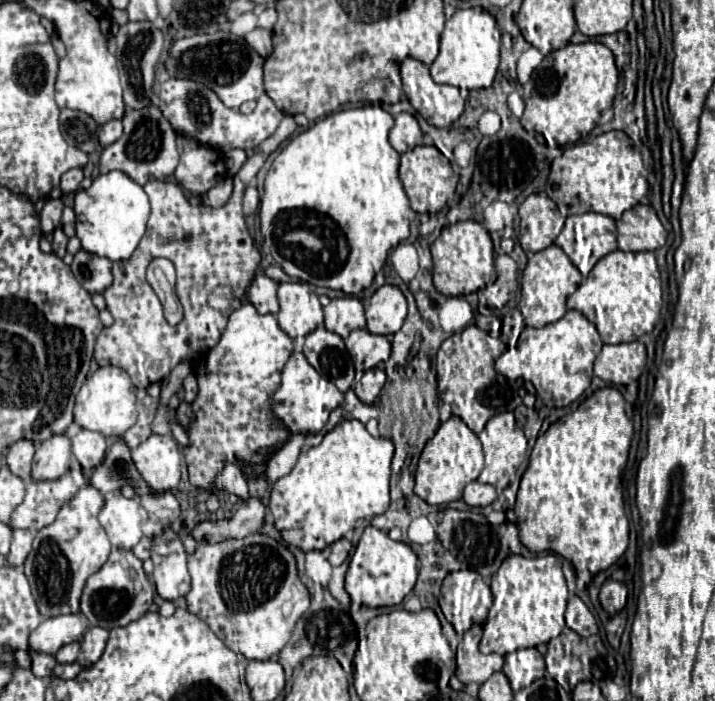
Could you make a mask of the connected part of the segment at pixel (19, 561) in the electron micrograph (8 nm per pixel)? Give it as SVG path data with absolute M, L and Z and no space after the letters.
M14 530L14 536L12 536L12 546L10 546L10 552L8 552L8 562L10 566L22 566L30 548L32 548L32 540L34 540L34 534L32 532L26 532L26 530Z

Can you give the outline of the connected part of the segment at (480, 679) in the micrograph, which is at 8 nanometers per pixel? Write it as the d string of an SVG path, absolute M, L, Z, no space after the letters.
M474 624L464 634L458 646L456 676L462 684L468 684L468 682L484 684L494 672L502 670L504 657L499 654L482 654L478 648L481 638L482 626Z

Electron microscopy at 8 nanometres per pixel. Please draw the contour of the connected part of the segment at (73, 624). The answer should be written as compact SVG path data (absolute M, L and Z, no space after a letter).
M64 614L56 618L46 618L36 632L30 636L30 650L54 654L58 648L80 642L86 632L86 622L82 614Z

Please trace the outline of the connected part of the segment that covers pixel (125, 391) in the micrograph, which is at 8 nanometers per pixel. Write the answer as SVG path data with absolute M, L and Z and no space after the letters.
M116 366L98 368L76 396L74 422L80 428L102 432L104 436L120 436L136 422L136 416L136 388L130 382L130 376Z

